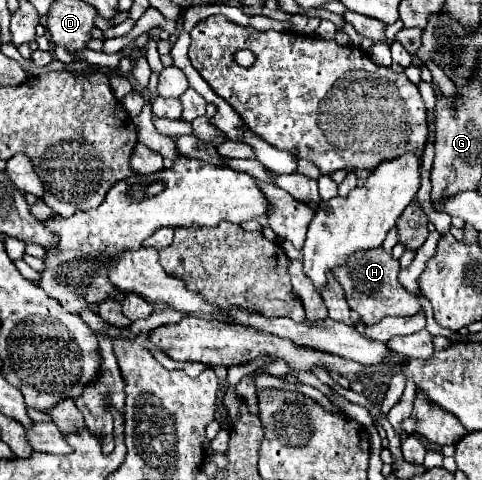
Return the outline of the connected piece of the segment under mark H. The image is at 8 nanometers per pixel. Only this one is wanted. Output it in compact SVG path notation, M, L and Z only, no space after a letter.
M378 247L374 251L356 253L354 257L350 257L350 261L344 267L334 269L334 275L336 275L338 283L342 285L350 307L360 313L360 317L366 325L374 325L388 315L412 317L420 311L420 303L418 303L416 295L408 293L398 283L398 261L394 261L392 255L386 253L382 247Z

